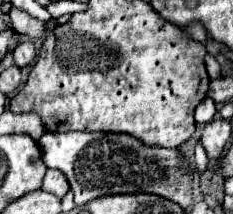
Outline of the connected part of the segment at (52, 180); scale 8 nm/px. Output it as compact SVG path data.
M47 170L45 180L43 180L43 190L51 192L51 194L55 194L59 198L63 198L69 192L69 182L67 182L67 178L65 178L63 172L59 172L59 170Z

